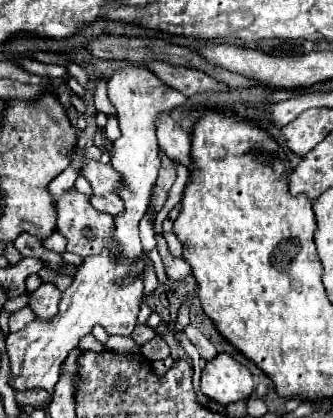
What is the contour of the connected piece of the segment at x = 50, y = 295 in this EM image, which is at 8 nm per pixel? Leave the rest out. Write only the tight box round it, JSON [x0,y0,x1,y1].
[30,283,62,319]

